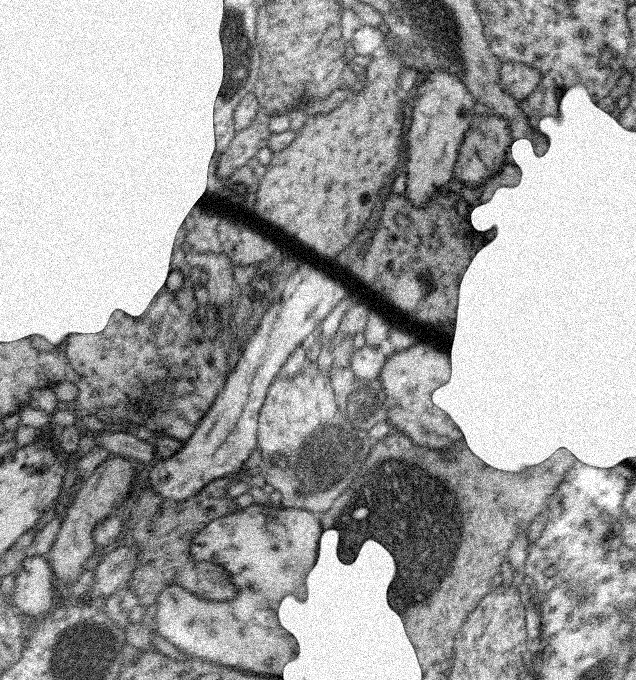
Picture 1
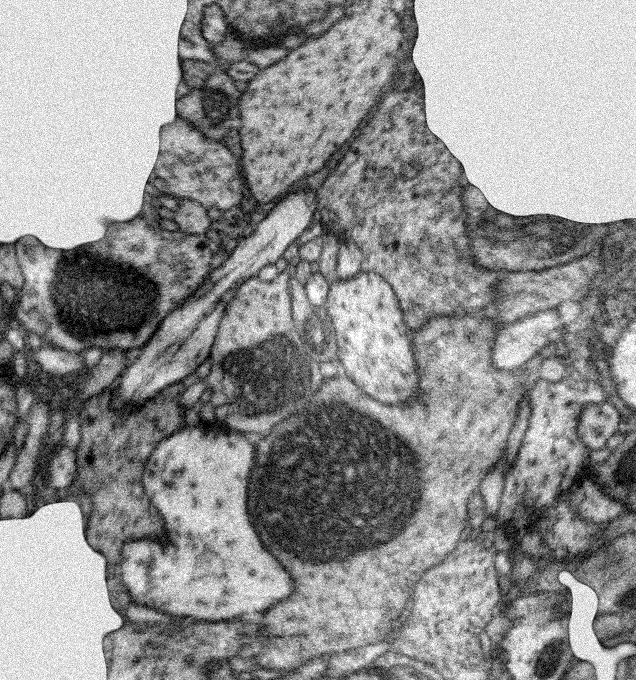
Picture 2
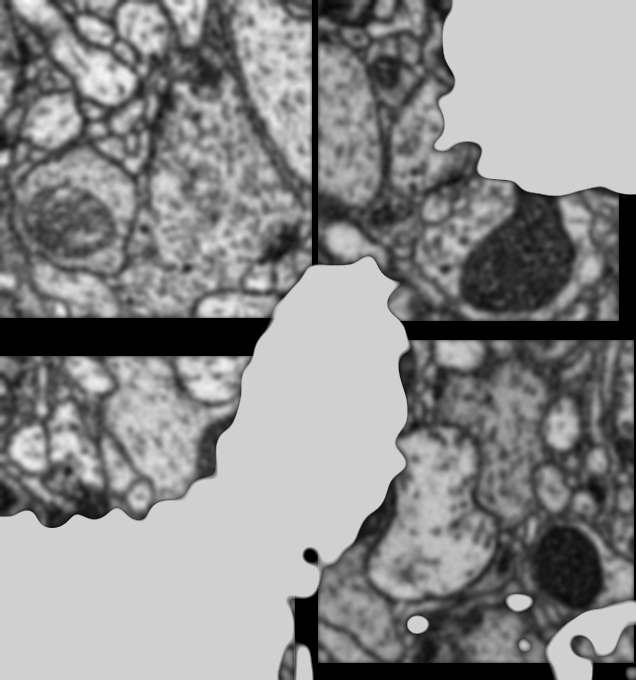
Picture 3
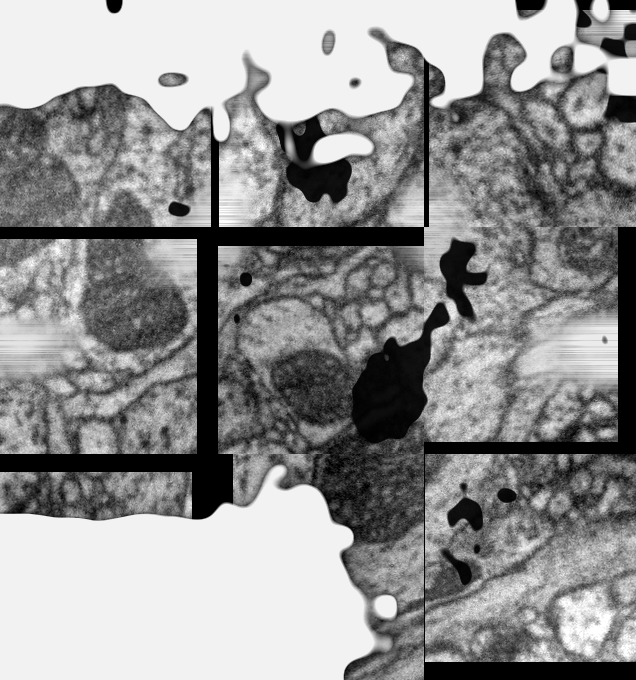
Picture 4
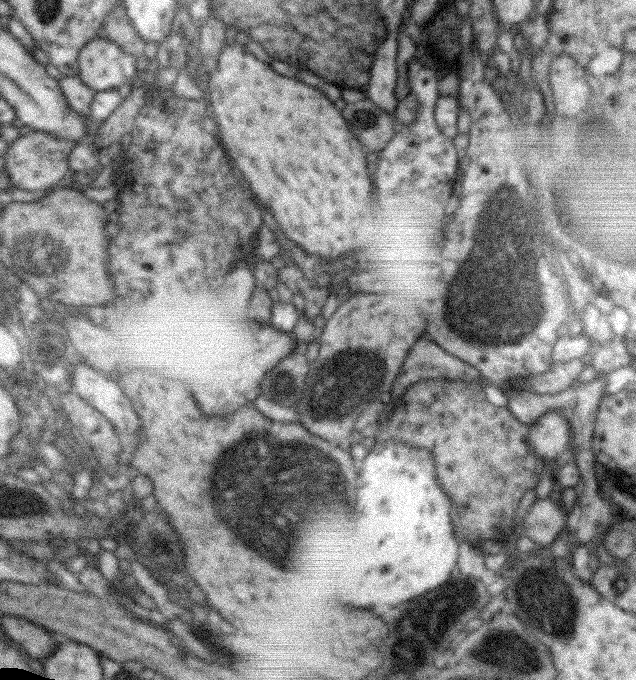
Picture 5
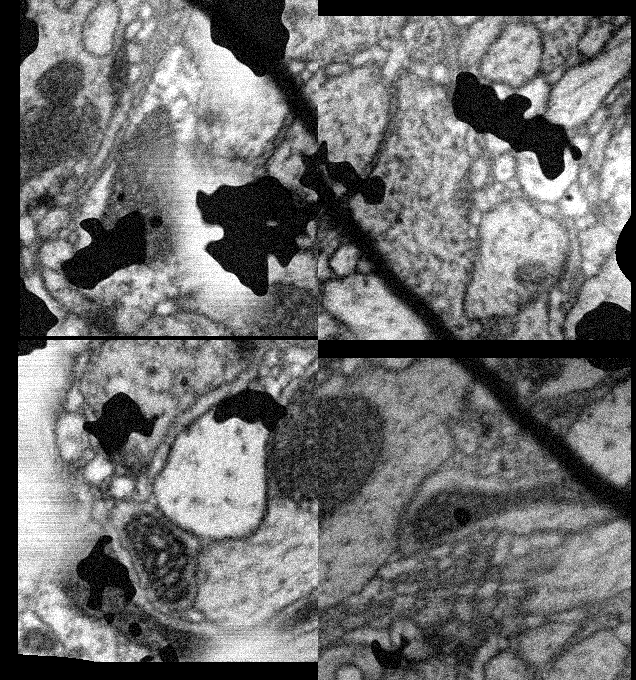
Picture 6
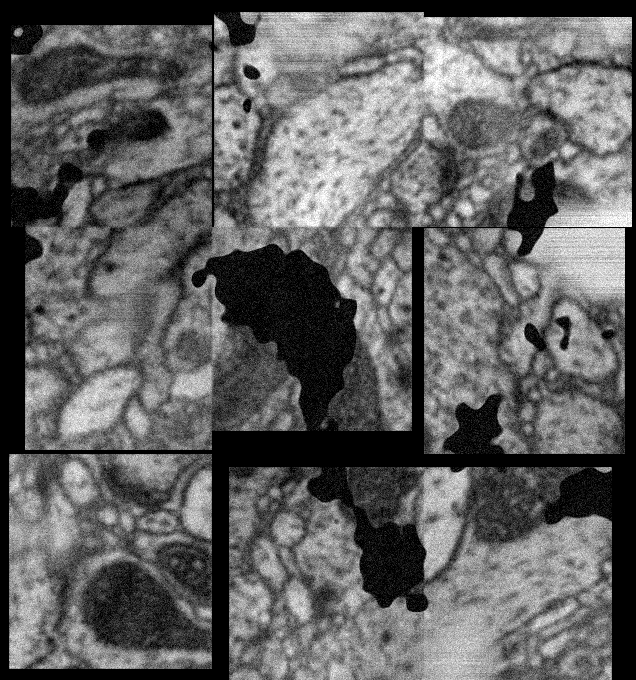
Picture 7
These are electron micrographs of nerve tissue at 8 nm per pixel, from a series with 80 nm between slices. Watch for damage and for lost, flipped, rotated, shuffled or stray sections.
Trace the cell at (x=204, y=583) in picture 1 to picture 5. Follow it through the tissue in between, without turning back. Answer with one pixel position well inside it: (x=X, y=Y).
(x=468, y=436)

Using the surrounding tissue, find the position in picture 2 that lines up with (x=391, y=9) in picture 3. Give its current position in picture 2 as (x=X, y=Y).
(x=201, y=42)

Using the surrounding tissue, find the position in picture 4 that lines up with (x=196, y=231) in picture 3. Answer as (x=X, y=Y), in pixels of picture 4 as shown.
(x=474, y=227)

